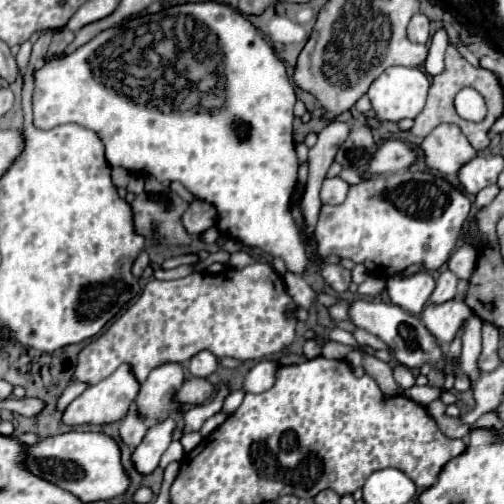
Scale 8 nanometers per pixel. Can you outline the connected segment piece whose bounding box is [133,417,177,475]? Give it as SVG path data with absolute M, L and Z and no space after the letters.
M167 417L163 421L153 423L143 441L139 443L139 447L133 451L133 463L137 467L137 471L141 471L143 475L149 475L157 465L159 459L163 455L163 451L169 447L169 443L173 441L173 431L175 431L177 423L175 419Z

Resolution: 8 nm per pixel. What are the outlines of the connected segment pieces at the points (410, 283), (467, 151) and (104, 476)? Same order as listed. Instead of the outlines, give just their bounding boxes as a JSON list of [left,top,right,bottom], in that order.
[[387,271,435,315],[419,125,479,175],[27,433,131,501]]

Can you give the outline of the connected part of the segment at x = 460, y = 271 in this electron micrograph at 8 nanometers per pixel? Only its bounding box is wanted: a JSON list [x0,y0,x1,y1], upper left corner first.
[447,243,477,279]

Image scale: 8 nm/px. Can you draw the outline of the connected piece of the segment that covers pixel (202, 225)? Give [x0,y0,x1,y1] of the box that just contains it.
[181,199,215,235]

